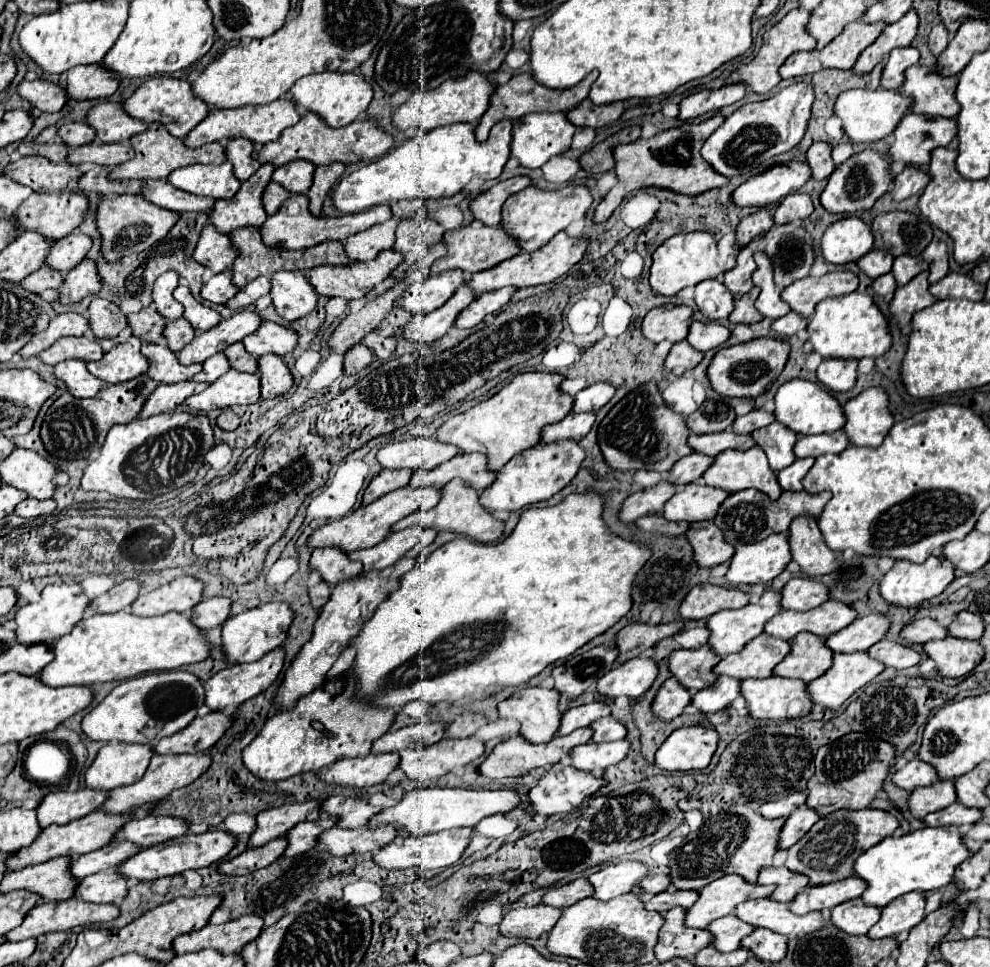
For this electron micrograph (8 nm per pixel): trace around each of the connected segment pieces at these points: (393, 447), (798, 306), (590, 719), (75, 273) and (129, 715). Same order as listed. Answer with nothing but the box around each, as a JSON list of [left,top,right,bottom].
[[377,438,461,470],[781,272,859,318],[559,702,611,734],[57,260,101,304],[81,670,205,744]]

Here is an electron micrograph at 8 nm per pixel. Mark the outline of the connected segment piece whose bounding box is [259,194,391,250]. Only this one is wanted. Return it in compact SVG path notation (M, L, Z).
M299 194L299 196L287 198L273 216L267 216L267 222L263 222L263 226L259 228L259 234L261 234L261 240L265 246L277 248L277 250L303 250L303 248L317 246L327 240L345 240L357 232L363 232L375 224L389 220L389 218L391 218L389 206L375 206L375 208L369 208L369 210L363 210L357 214L345 214L339 218L325 218L325 216L317 218L307 208L307 196Z

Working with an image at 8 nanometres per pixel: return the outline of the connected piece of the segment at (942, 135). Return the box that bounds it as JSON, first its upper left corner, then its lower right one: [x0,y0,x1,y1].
[889,114,957,166]

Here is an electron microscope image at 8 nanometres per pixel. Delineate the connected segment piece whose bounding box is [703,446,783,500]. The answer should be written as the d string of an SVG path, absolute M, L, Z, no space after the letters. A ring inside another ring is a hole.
M759 446L749 450L727 450L715 458L715 466L703 474L707 486L739 492L743 488L755 488L767 494L771 500L781 496L781 486L777 474L771 470L767 456Z

